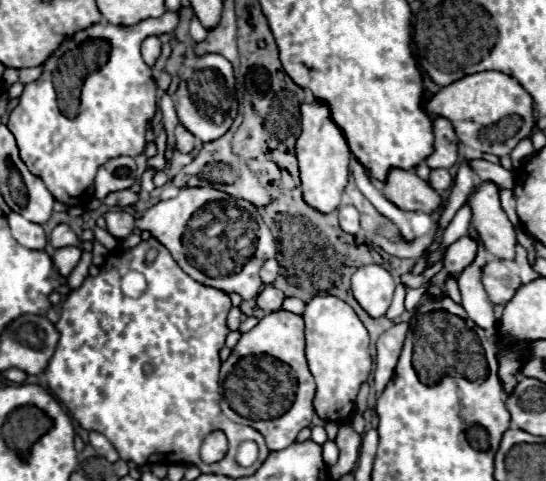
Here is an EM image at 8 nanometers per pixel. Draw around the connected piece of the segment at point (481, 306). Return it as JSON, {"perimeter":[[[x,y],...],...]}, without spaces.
{"perimeter":[[[480,244],[476,260],[460,272],[458,284],[460,284],[460,294],[462,294],[462,306],[468,312],[468,318],[474,320],[480,328],[492,330],[496,326],[496,316],[492,310],[492,302],[488,300],[488,294],[480,282],[480,270],[486,264],[486,260],[488,260],[486,250]]]}

